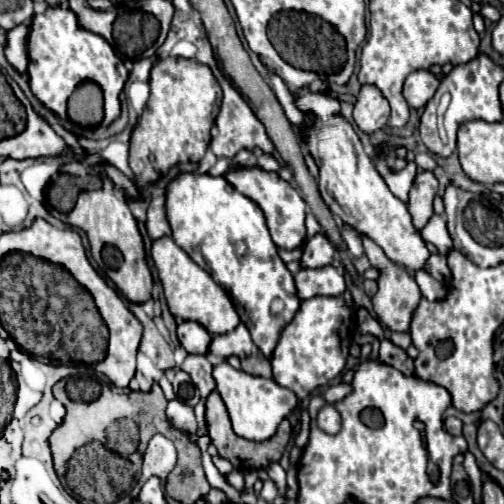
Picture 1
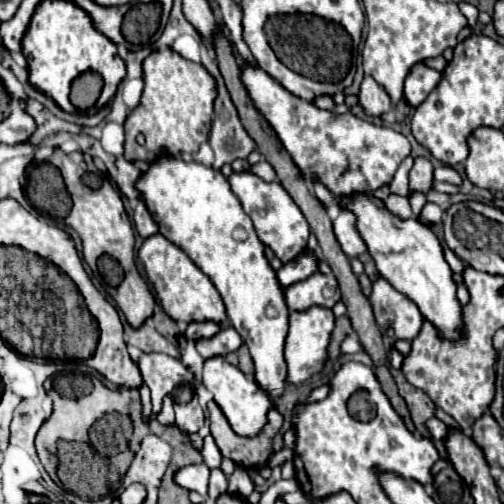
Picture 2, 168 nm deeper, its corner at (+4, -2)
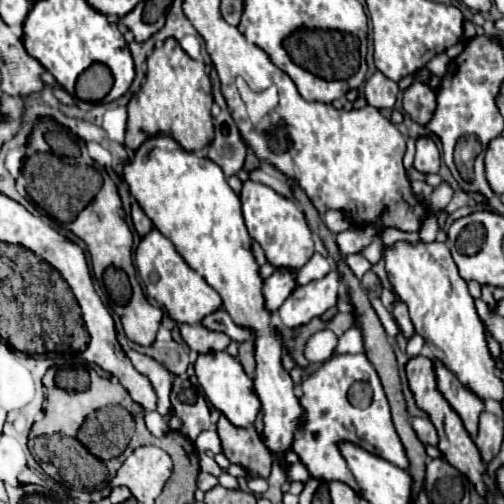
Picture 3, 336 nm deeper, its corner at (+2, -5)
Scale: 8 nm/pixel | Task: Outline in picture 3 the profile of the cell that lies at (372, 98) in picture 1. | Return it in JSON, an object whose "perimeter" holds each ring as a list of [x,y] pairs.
{"perimeter":[[[382,72],[372,74],[372,78],[366,82],[366,100],[374,108],[392,108],[398,98],[398,84],[388,80]]]}

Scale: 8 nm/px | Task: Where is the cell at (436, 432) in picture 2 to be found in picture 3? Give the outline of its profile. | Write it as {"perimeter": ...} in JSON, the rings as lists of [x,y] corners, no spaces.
{"perimeter":[[[412,418],[412,428],[418,434],[422,444],[430,444],[430,446],[438,446],[438,434],[434,424],[428,418]]]}

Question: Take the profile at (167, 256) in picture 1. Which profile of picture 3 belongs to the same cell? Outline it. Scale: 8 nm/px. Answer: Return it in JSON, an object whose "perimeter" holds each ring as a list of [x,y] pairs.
{"perimeter":[[[152,228],[138,244],[136,254],[134,254],[134,264],[140,274],[142,284],[146,294],[156,300],[160,306],[164,306],[170,314],[172,320],[176,322],[186,322],[186,324],[198,324],[202,322],[204,316],[212,314],[222,306],[222,298],[214,288],[206,284],[202,276],[198,276],[186,262],[184,258],[176,252],[174,244],[160,234],[156,228]]]}

